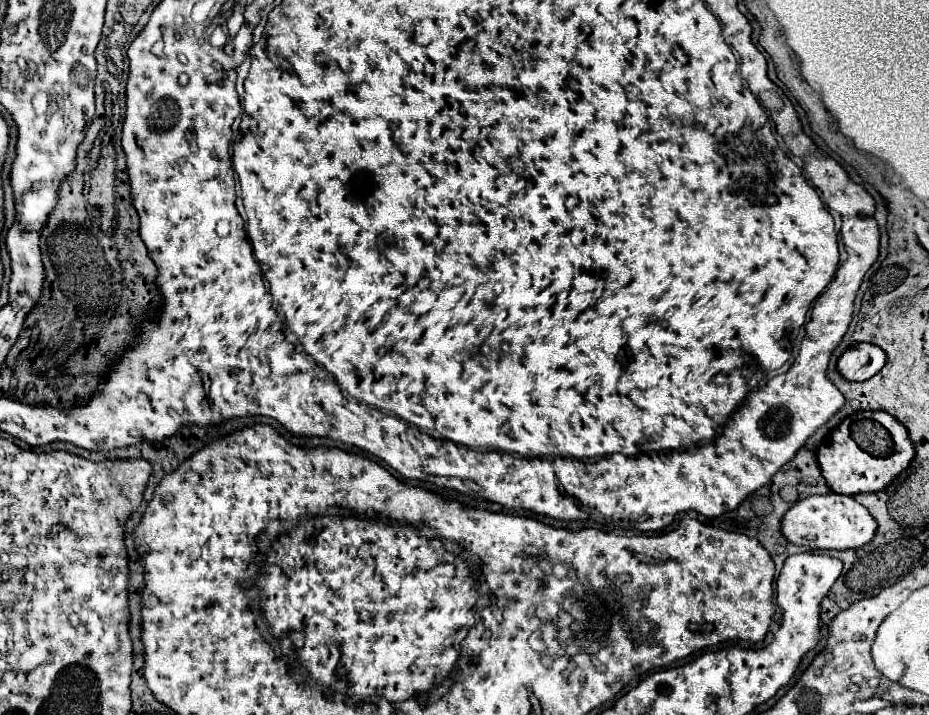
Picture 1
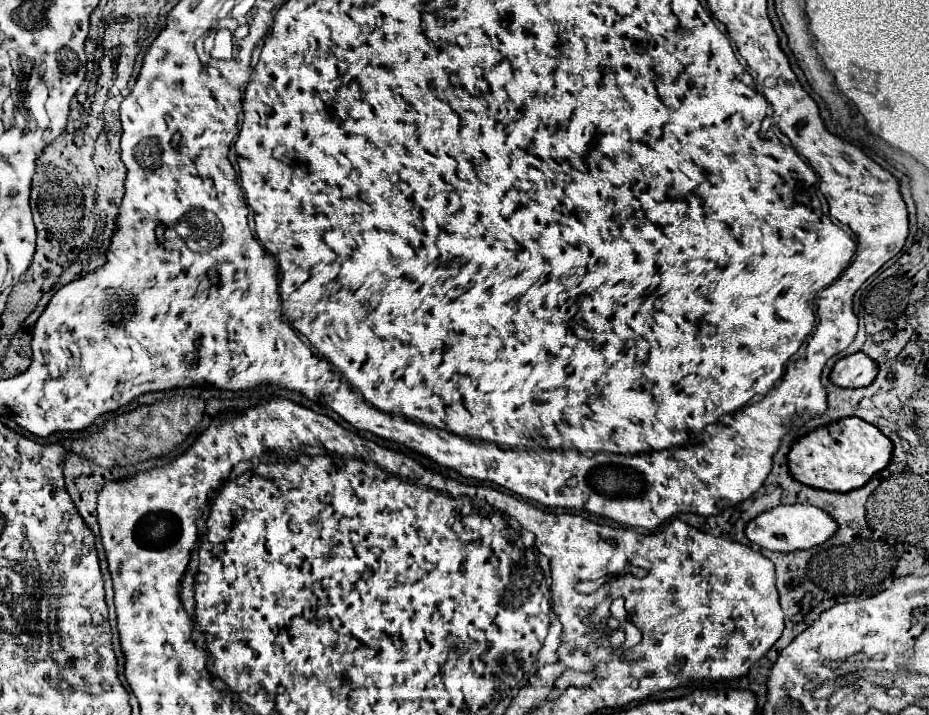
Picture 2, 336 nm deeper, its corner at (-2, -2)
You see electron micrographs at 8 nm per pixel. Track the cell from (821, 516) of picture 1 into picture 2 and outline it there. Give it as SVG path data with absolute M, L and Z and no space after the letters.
M779 505L757 515L745 527L745 535L751 543L769 551L785 551L785 553L821 545L833 535L833 531L835 531L835 521L825 511L813 505Z

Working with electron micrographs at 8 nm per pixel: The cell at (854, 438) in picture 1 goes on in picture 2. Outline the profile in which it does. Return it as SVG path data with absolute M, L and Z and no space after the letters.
M845 417L829 425L817 427L815 431L797 439L787 455L787 465L791 477L807 487L847 493L865 485L875 473L885 469L891 461L891 453L893 453L893 443L877 427L869 425L859 417Z

